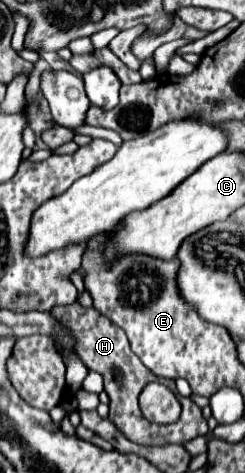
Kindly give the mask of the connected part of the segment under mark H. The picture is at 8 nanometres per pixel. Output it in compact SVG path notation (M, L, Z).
M78 302L68 304L68 306L56 306L56 308L52 308L52 314L60 322L70 326L72 334L78 340L76 352L82 358L82 362L88 366L88 370L96 370L102 374L104 390L110 396L110 420L124 432L124 436L128 440L138 442L138 444L164 446L164 444L184 444L184 442L208 432L208 426L206 426L206 420L204 420L200 408L190 398L184 398L184 396L180 396L182 416L174 424L160 426L160 424L148 422L142 416L142 412L138 408L138 394L148 382L156 382L160 378L154 376L148 368L144 368L144 364L132 354L128 338L126 338L124 330L120 330L120 326L116 326L114 322L108 322L108 318L104 318L96 308L84 308Z

